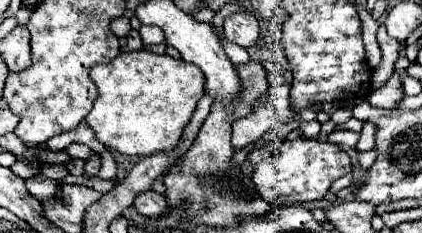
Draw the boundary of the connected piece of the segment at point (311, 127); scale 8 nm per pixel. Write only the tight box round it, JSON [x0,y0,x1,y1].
[298,119,320,139]

